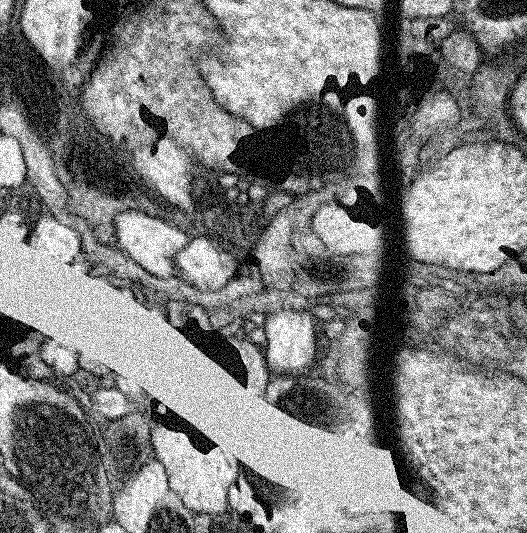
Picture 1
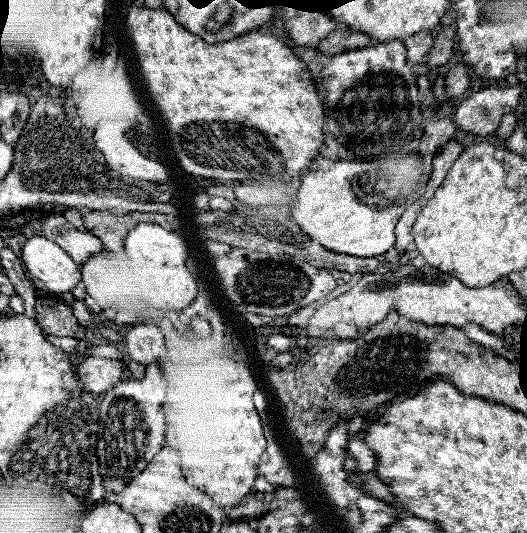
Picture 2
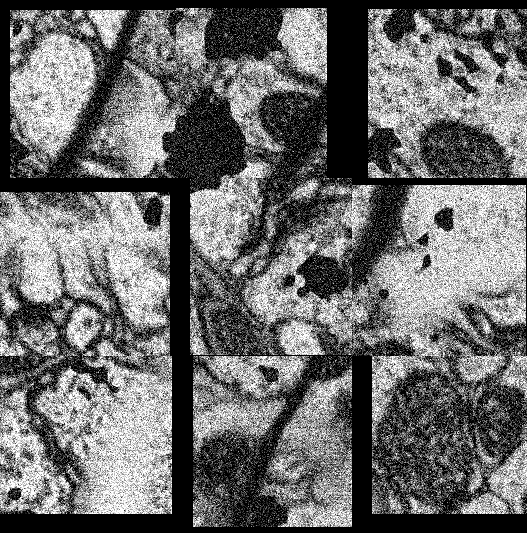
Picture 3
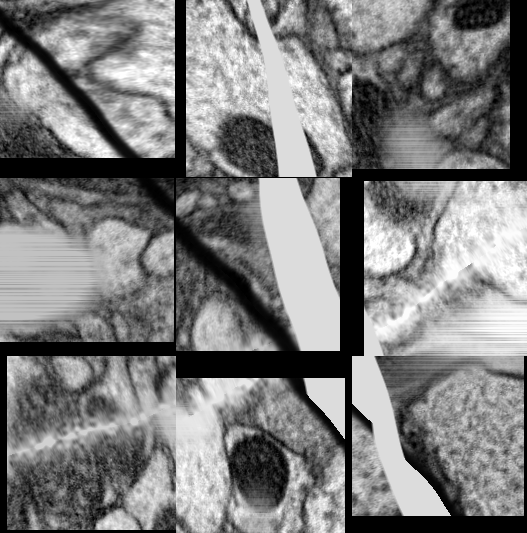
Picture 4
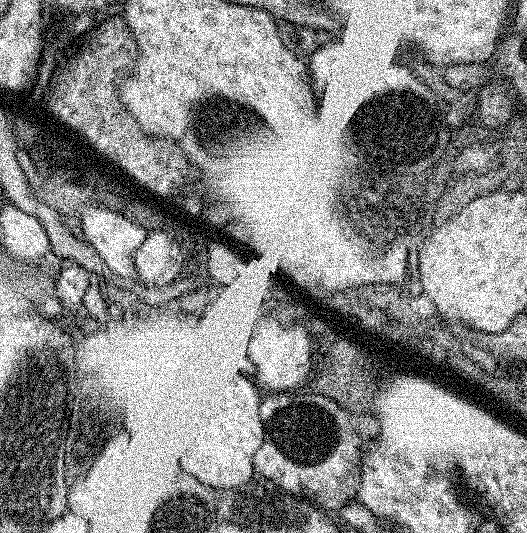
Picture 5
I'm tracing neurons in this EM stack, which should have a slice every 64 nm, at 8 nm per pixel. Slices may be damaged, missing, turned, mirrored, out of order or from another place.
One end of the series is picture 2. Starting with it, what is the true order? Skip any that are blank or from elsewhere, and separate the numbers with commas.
2, 4, 3, 5, 1

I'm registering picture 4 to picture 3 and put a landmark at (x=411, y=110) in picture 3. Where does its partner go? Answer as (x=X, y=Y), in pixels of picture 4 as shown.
(x=219, y=103)

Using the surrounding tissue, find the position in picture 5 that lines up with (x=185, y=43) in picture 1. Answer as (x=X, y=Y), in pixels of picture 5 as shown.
(x=113, y=73)

